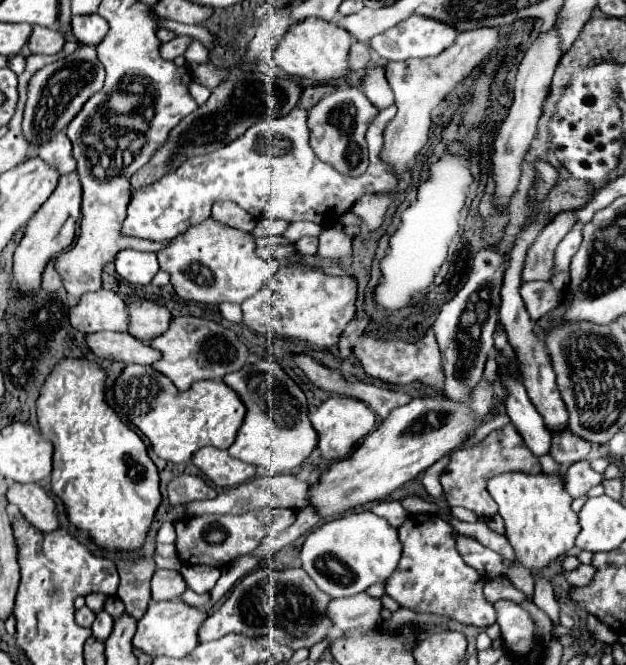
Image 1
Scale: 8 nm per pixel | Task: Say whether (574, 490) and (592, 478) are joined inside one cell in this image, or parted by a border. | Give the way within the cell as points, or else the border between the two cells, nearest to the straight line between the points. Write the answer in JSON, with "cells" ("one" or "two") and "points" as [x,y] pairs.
{"cells":"one","points":[[582,482]]}

